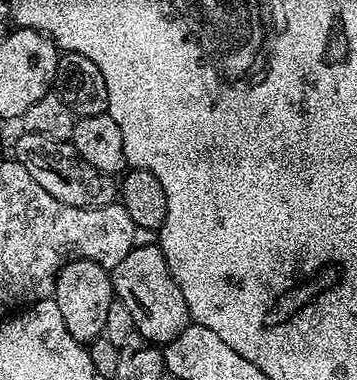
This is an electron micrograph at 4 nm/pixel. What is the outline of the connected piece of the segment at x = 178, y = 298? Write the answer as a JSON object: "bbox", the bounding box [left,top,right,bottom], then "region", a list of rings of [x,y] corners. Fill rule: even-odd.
{"bbox":[111,244,190,346],"region":[[[156,244],[134,247],[116,268],[111,269],[112,291],[115,299],[121,300],[134,317],[137,333],[157,346],[169,344],[190,323],[186,298],[178,290],[178,282],[170,274],[170,266]]]}

